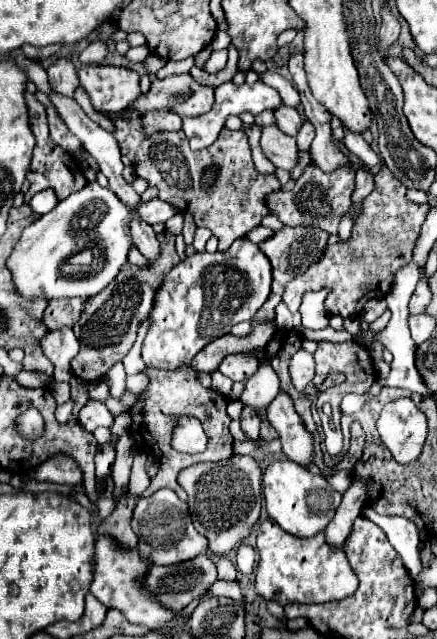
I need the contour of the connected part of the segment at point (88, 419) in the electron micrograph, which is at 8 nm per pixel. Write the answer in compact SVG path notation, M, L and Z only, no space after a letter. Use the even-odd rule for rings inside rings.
M89 398L79 412L79 422L87 432L93 432L97 426L109 428L113 424L113 414L107 410L107 406L101 400Z

